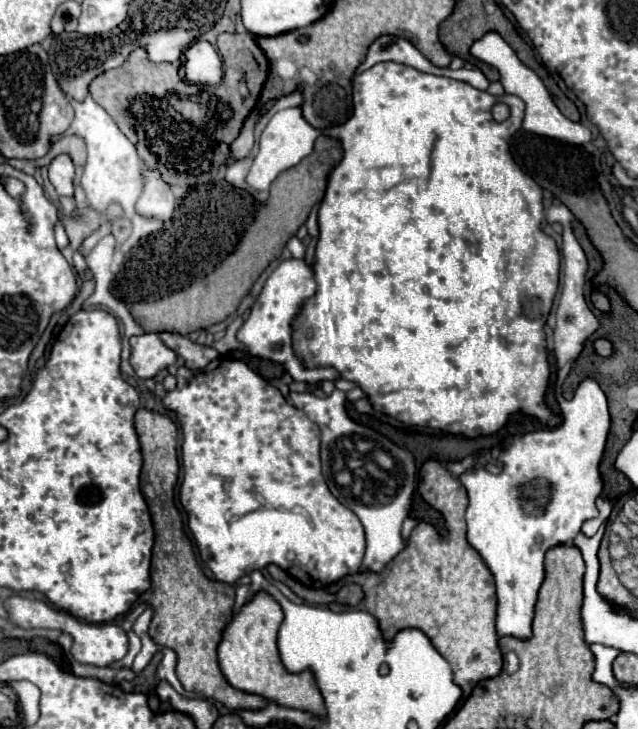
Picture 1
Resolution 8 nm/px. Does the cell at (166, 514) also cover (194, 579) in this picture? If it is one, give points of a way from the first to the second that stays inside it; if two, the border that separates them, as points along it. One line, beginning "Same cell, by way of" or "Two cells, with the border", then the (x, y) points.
Same cell, by way of (184, 546)

